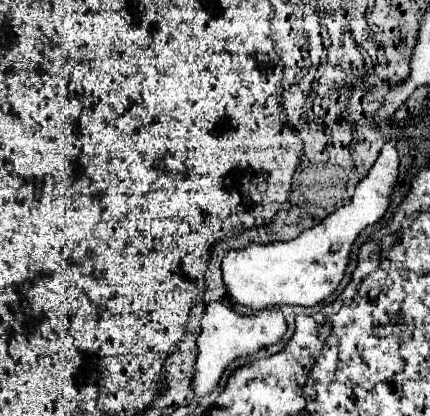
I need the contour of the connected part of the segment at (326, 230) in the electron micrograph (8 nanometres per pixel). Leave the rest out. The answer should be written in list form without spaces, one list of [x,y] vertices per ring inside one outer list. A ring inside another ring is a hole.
[[[392,135],[370,173],[358,183],[354,197],[346,207],[336,209],[322,223],[300,233],[288,243],[252,243],[246,249],[230,251],[222,261],[222,275],[228,293],[240,305],[252,307],[254,311],[278,305],[312,307],[324,301],[340,285],[348,269],[350,249],[358,235],[368,225],[378,223],[388,211],[390,197],[398,179],[398,163],[400,159],[396,151],[396,137]]]

